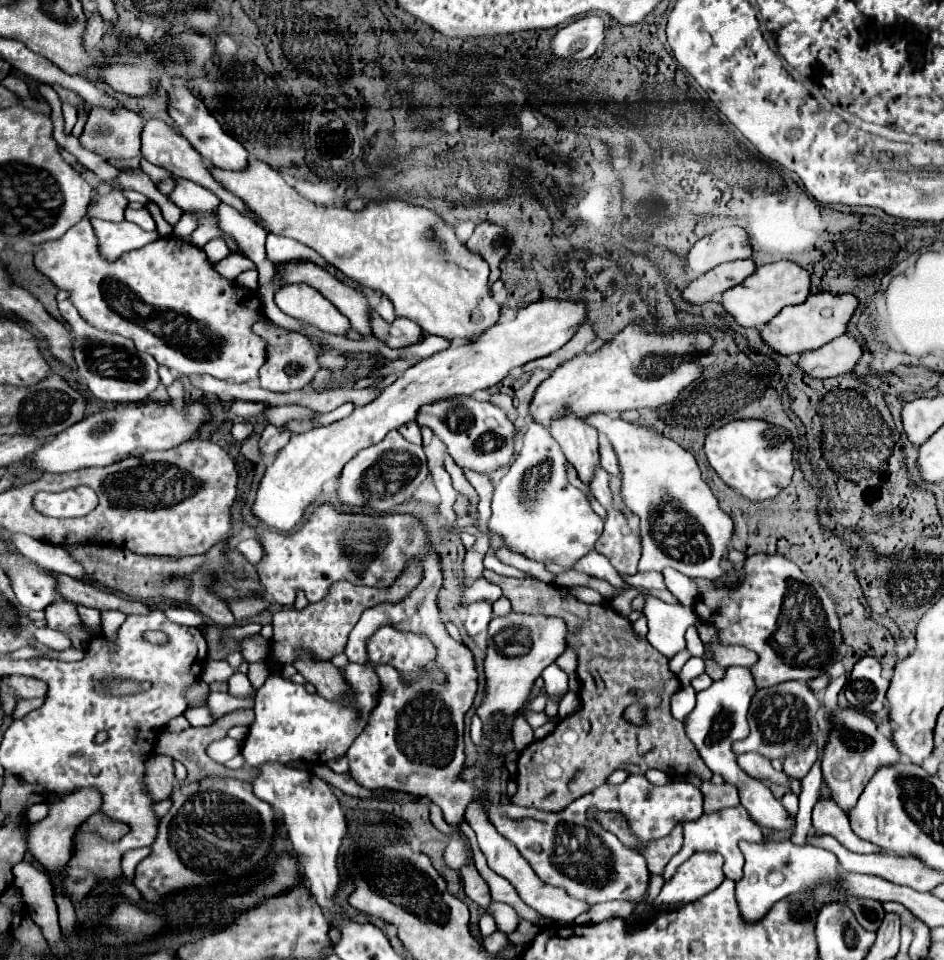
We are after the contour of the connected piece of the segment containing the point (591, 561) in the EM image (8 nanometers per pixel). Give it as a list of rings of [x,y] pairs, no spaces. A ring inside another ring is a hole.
[[[590,550],[580,562],[576,562],[576,566],[572,566],[571,570],[576,572],[584,572],[588,576],[594,576],[594,578],[602,578],[602,580],[608,580],[612,586],[616,588],[624,588],[624,580],[620,578],[620,574],[614,570],[614,566],[610,564],[610,560],[596,552],[596,550]]]

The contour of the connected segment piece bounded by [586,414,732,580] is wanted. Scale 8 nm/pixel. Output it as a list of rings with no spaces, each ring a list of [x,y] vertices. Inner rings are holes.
[[[592,414],[586,422],[610,438],[622,472],[622,500],[626,508],[640,518],[642,558],[638,572],[662,572],[670,566],[690,578],[720,578],[724,574],[720,558],[724,558],[730,548],[732,520],[720,510],[718,500],[702,480],[694,456],[654,428],[632,424],[614,414]],[[662,510],[664,516],[670,516],[670,512],[674,512],[672,516],[678,516],[676,510],[684,510],[696,520],[696,526],[670,526],[672,520],[668,520],[668,526],[650,526],[650,516]]]

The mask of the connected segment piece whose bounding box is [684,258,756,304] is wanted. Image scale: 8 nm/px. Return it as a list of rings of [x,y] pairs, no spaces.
[[[752,258],[724,262],[716,268],[712,268],[710,272],[706,272],[704,276],[700,276],[698,280],[694,280],[684,290],[684,300],[692,302],[692,304],[716,300],[732,286],[738,286],[740,282],[744,282],[744,278],[748,278],[748,274],[752,274],[752,270],[756,270],[756,264],[752,262]]]

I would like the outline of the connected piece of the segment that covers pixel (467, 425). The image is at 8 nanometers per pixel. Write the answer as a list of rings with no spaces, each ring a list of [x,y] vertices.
[[[456,396],[422,406],[414,422],[418,426],[428,426],[448,446],[448,452],[458,466],[476,472],[494,472],[502,466],[508,466],[514,454],[514,444],[518,440],[516,426],[498,406],[490,402],[480,402],[472,396]]]

